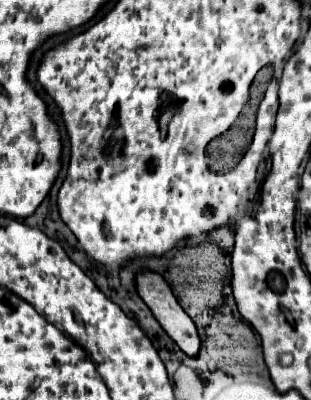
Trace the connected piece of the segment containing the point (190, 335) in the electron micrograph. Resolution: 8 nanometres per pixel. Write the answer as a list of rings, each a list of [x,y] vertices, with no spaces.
[[[146,272],[136,278],[136,288],[138,288],[140,298],[152,310],[154,318],[160,322],[164,332],[178,344],[178,348],[186,356],[196,356],[200,350],[196,324],[182,310],[168,282],[160,274]]]

